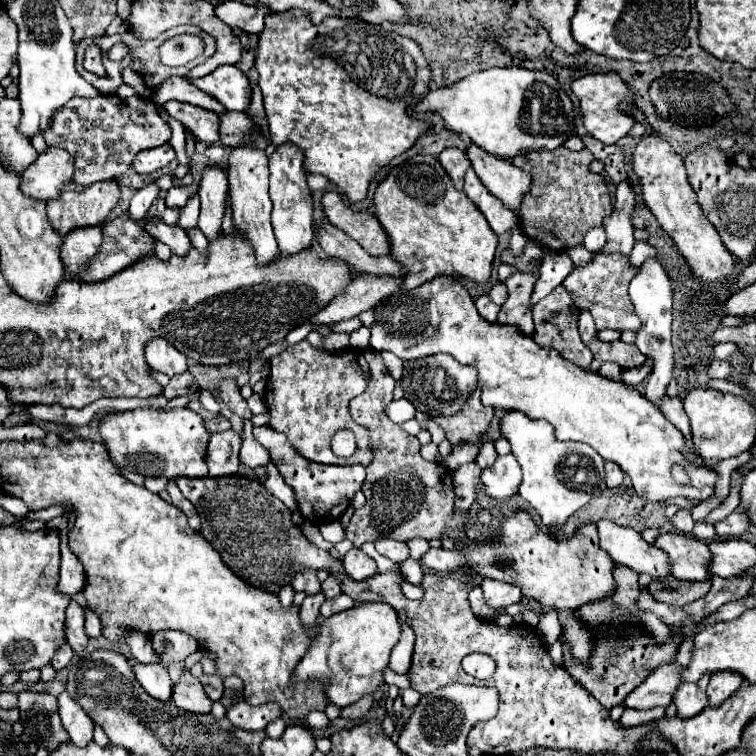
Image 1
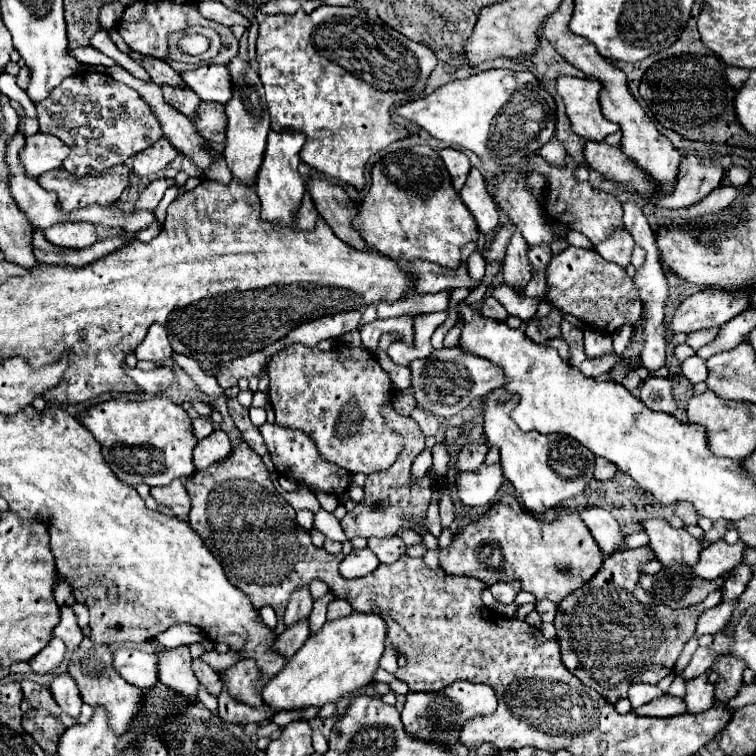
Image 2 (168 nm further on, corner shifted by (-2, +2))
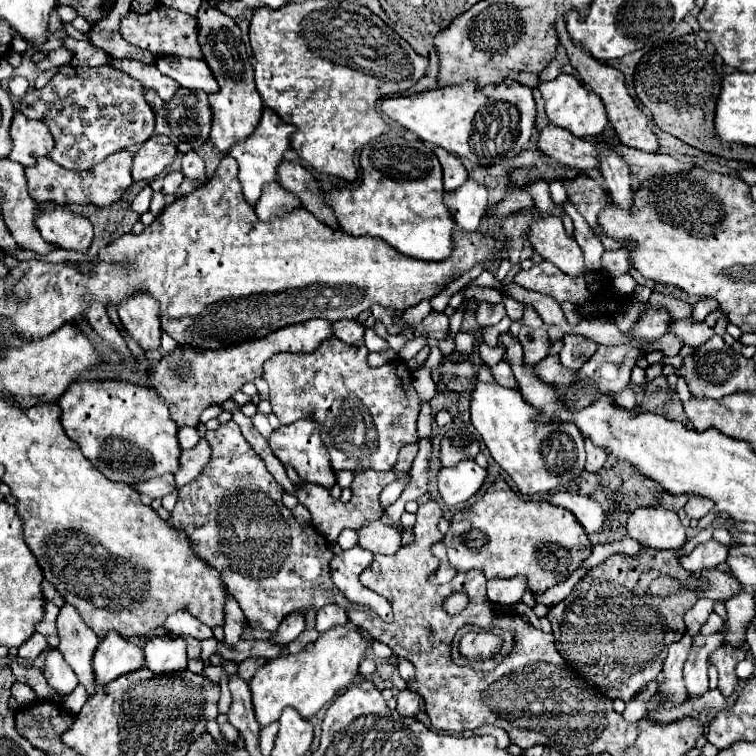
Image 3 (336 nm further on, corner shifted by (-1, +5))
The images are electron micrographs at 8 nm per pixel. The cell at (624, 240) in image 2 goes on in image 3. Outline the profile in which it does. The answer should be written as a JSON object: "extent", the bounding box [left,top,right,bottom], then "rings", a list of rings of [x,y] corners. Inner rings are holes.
{"extent":[601,247,629,277],"rings":[[[625,247],[615,249],[615,251],[605,251],[601,263],[603,263],[603,273],[609,277],[627,273],[629,271],[629,251]]]}

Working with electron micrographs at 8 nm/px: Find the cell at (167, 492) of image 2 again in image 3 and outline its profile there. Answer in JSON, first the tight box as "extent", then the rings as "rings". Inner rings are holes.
{"extent":[137,475,177,499],"rings":[[[173,475],[151,479],[151,481],[143,481],[143,483],[137,485],[137,491],[149,495],[151,499],[163,499],[167,493],[173,493],[175,489],[177,489],[177,485],[175,485]]]}

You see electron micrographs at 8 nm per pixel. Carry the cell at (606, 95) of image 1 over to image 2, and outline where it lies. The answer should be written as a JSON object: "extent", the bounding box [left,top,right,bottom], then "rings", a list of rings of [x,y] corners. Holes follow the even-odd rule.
{"extent":[556,76,618,140],"rings":[[[558,76],[556,90],[564,100],[566,116],[570,120],[572,132],[584,140],[604,140],[604,136],[618,132],[618,124],[606,120],[600,112],[598,92],[600,82],[574,76]]]}

